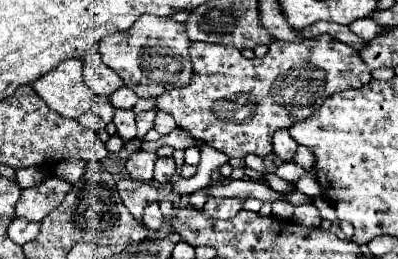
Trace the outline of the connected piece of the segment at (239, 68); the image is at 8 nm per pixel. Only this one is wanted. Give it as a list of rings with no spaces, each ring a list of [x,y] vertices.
[[[316,37],[302,43],[274,41],[266,57],[262,59],[246,59],[238,49],[232,49],[232,45],[200,43],[192,43],[190,55],[194,65],[192,85],[158,97],[156,109],[170,113],[180,129],[188,131],[196,141],[206,143],[216,151],[222,151],[230,159],[244,159],[250,153],[266,157],[268,153],[272,153],[272,133],[276,133],[276,129],[288,129],[292,123],[302,121],[312,111],[316,111],[326,97],[346,89],[360,89],[372,79],[370,69],[360,59],[358,51],[332,37]]]

